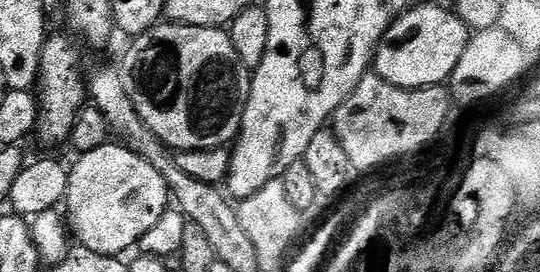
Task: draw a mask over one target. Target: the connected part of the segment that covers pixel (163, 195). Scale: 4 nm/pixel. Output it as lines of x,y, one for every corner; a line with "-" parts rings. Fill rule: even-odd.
105,144
98,146
92,151
81,153
76,159
76,163
71,163
68,172
68,193
66,195
66,222
70,227
81,247
90,252
99,254
110,254
113,256
123,255
123,250
128,250
137,245
140,237
143,236
146,224
157,222
164,211
169,209
170,198
168,186
158,176
156,169
142,156
138,156
134,151
128,149
123,144

